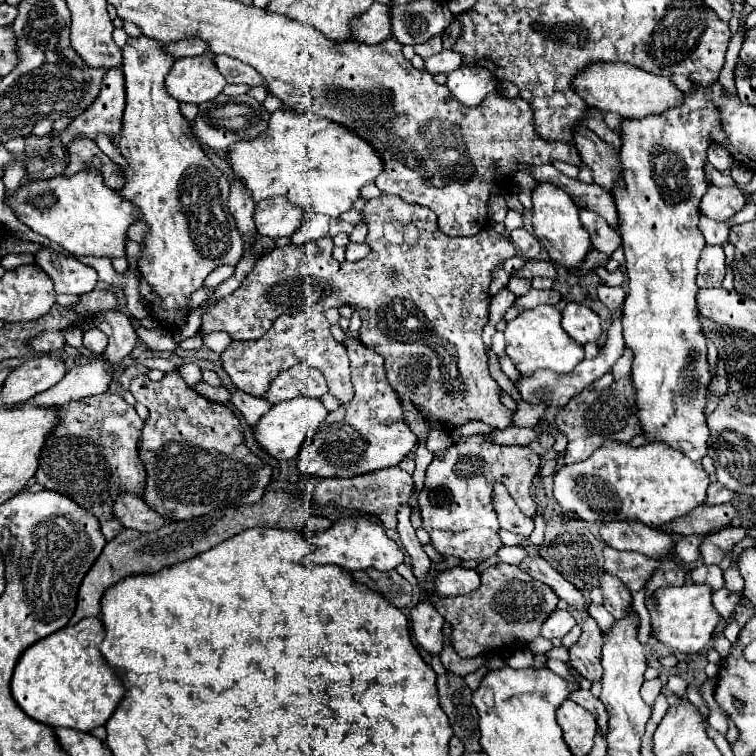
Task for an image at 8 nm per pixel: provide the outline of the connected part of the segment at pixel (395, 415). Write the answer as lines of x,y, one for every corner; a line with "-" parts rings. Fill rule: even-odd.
347,338
343,346
351,360
355,398
329,412
319,424
319,430
307,438
299,452
299,470
319,478
353,478
379,468
397,466
417,444
417,436
405,424
399,396
387,382
383,358
357,338

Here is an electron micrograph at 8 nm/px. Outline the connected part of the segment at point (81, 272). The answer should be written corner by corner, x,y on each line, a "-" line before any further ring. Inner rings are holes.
43,248
35,254
39,268
43,268
55,282
57,294
87,294
97,284
97,272
75,258
65,258
63,252

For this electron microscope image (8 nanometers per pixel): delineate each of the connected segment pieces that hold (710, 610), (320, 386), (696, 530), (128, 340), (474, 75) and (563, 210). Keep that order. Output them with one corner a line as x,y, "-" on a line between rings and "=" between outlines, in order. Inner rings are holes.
699,584
663,586
655,590
653,598
645,602
651,616
651,636
683,654
703,652
711,644
711,632
719,622
719,614
711,604
711,594
711,588
=
297,362
289,370
277,374
267,388
267,394
263,394
261,398
275,404
298,396
319,398
327,392
328,387
322,372
310,368
307,362
=
727,502
727,504
719,504
719,506
697,506
695,510
691,510
689,514
685,514
683,518
677,518
665,526
661,526
663,532
671,532
671,534
709,534
715,530
721,530
723,526
727,526
735,516
739,516
735,504
=
109,310
101,312
93,318
93,324
107,334
109,346
105,350
105,358
113,364
119,364
125,356
131,354
137,342
137,334
129,322
129,318
123,312
=
471,64
449,72
445,82
449,92
465,106
477,106
487,94
495,90
495,84
497,80
489,70
=
539,182
533,188
531,198
533,198
533,208
531,208
533,232
539,238
539,242
547,248
549,258
565,268
579,266
591,248
591,240
587,230
583,230
579,222
579,208
575,206
575,202
571,202
571,198
551,182

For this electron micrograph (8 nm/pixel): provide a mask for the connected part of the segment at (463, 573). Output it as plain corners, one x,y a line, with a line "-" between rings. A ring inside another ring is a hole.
453,568
447,572
441,572
435,580
435,592
437,594
447,594
447,596
459,596
459,594
469,594
477,590
481,584
481,574
477,570
469,568

